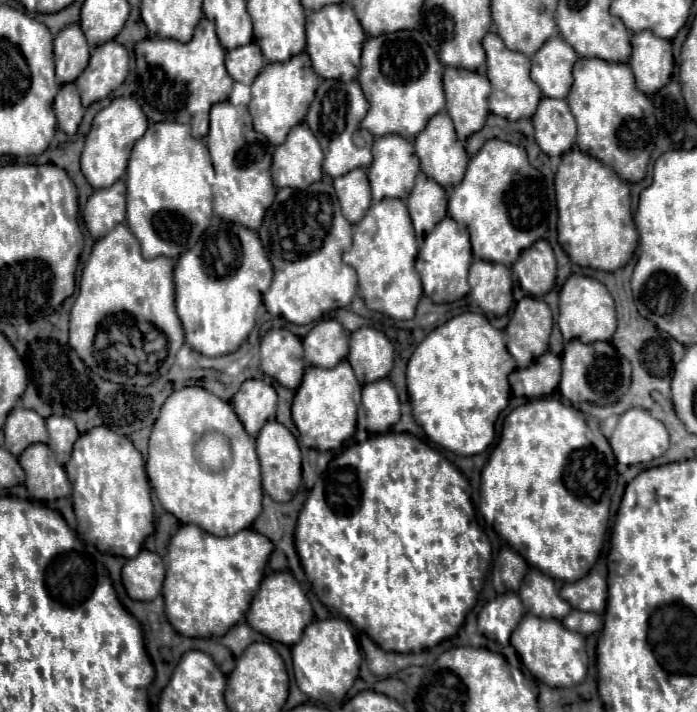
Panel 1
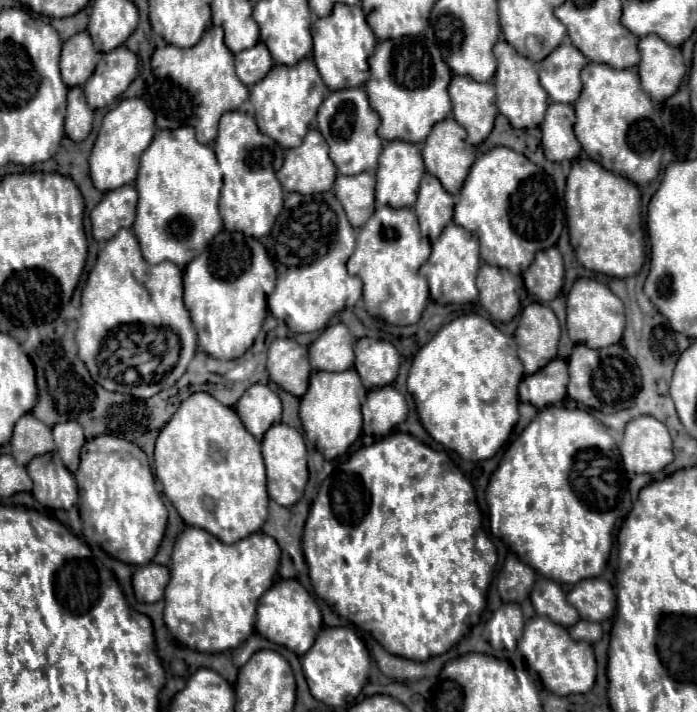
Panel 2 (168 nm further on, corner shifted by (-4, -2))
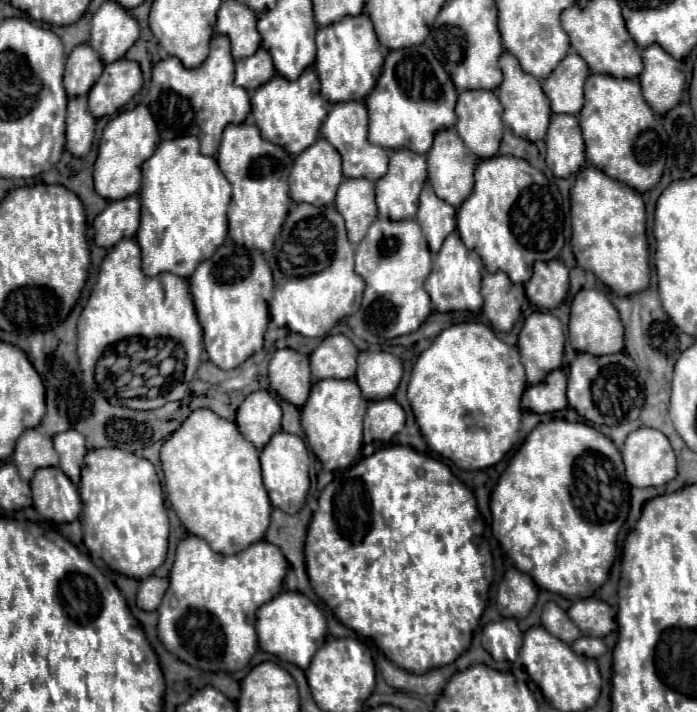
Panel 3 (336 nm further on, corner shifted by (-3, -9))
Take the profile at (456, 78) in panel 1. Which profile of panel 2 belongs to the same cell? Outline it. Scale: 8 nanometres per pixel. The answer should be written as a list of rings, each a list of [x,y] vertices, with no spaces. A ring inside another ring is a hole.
[[[453,76],[449,86],[453,102],[453,118],[467,130],[469,144],[481,144],[497,116],[495,86],[491,82],[475,82],[471,76]]]

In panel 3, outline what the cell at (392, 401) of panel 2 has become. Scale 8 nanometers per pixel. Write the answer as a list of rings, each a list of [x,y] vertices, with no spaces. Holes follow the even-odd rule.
[[[394,399],[372,401],[364,418],[363,442],[389,443],[396,433],[404,429],[404,409]]]

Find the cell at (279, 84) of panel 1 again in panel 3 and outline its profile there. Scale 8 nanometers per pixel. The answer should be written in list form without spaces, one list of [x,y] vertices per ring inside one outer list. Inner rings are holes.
[[[310,67],[306,69],[296,81],[288,81],[284,77],[272,77],[266,85],[258,87],[252,97],[252,115],[256,119],[256,127],[260,129],[262,137],[280,145],[292,155],[302,153],[308,149],[320,133],[320,125],[326,119],[328,103],[320,95],[318,75]]]

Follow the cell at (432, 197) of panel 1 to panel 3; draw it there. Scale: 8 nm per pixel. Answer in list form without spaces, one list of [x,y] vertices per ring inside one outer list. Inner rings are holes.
[[[426,183],[420,195],[420,209],[416,221],[422,227],[432,255],[436,255],[442,247],[442,241],[452,231],[456,231],[456,209],[436,197],[434,189],[430,189],[430,183]]]

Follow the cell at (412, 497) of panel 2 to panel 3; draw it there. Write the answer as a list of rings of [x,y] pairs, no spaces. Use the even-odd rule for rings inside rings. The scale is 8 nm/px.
[[[394,444],[377,450],[374,455],[366,459],[360,459],[356,465],[352,465],[346,471],[338,471],[334,475],[334,481],[324,487],[318,499],[318,511],[314,513],[312,523],[308,527],[306,571],[316,595],[334,611],[334,615],[346,627],[354,629],[362,637],[374,639],[374,643],[382,649],[382,653],[398,667],[410,673],[426,673],[432,667],[442,667],[456,661],[470,647],[472,631],[476,629],[488,601],[488,590],[493,575],[492,555],[486,546],[483,532],[484,522],[478,511],[474,493],[460,479],[456,479],[442,461],[432,459],[424,453],[418,453],[412,447]]]

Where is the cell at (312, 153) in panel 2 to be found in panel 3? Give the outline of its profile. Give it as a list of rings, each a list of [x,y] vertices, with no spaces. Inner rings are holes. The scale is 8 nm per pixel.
[[[318,139],[312,147],[302,151],[296,161],[294,169],[290,173],[290,197],[294,203],[310,203],[310,205],[328,205],[336,197],[336,189],[342,183],[342,159],[340,153],[326,141]]]

